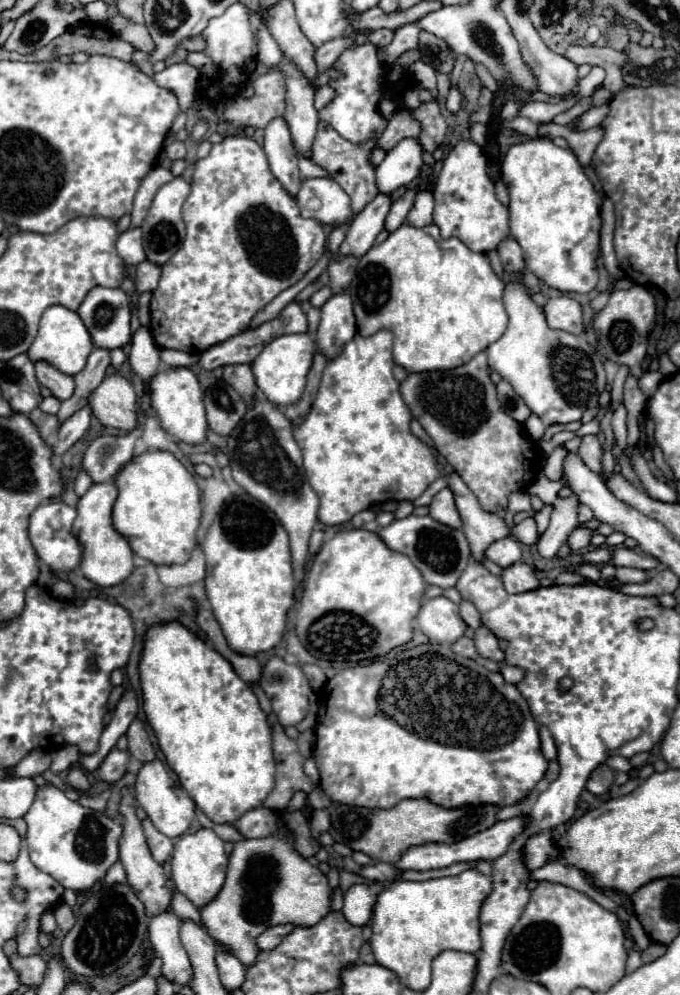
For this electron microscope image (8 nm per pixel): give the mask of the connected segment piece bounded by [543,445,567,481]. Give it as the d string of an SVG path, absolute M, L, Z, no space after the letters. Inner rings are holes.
M559 445L559 447L555 447L553 453L547 457L547 465L545 465L543 473L545 473L549 479L553 479L553 481L561 479L561 461L563 461L563 455L567 455L567 449L565 449L565 445Z

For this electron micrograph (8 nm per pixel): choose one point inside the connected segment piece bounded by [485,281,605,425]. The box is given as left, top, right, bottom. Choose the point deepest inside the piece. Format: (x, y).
(559, 375)

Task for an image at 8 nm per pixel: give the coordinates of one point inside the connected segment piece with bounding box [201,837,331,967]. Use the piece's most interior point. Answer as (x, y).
(268, 884)

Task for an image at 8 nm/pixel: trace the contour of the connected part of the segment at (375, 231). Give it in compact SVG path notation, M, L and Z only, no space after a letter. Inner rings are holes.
M379 193L355 219L353 219L353 225L349 227L347 231L347 239L343 241L341 245L341 251L345 255L355 255L355 257L361 257L365 255L373 243L375 243L375 237L381 233L383 229L383 223L385 223L385 217L389 213L389 207L391 207L391 195L387 193Z

